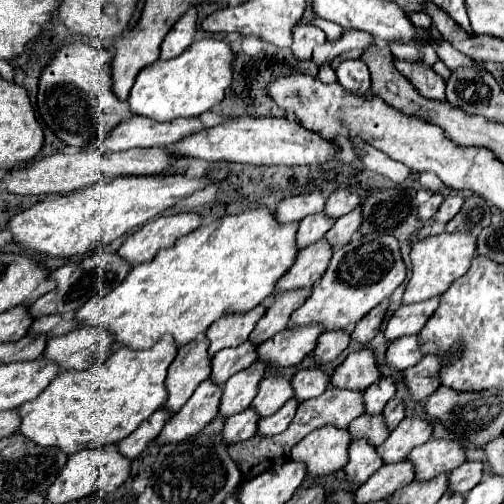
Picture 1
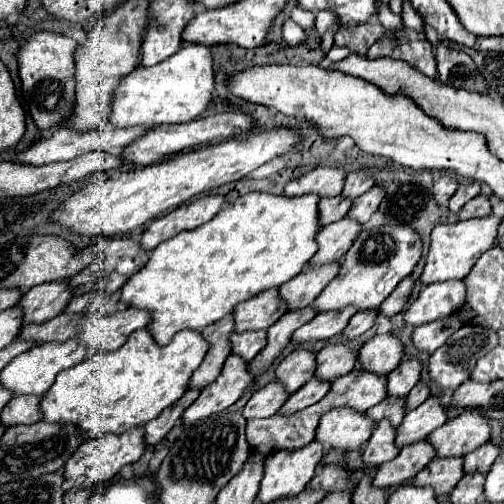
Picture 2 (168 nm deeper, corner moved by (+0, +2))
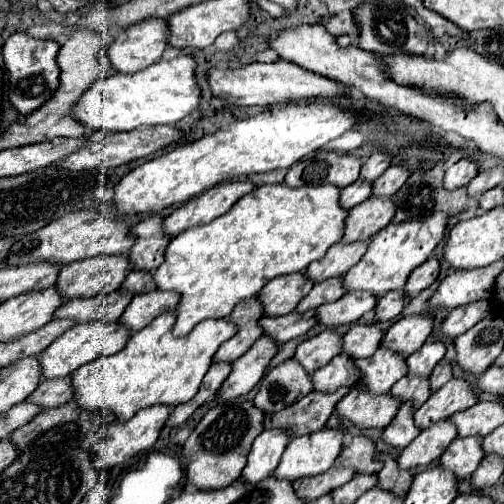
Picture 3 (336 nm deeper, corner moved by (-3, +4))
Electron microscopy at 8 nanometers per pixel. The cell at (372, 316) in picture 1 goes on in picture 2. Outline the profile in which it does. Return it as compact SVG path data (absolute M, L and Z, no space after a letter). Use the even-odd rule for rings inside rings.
M406 277L406 279L390 293L390 297L386 299L386 303L382 303L382 307L378 307L378 313L384 315L384 317L396 315L396 313L402 311L402 307L406 305L410 293L412 293L412 279Z

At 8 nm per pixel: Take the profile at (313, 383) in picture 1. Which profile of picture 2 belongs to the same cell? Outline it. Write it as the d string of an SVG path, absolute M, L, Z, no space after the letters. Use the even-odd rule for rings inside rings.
M330 343L330 345L326 345L316 355L316 371L314 371L314 377L316 379L334 381L334 379L346 375L356 365L356 353L358 351L350 349L344 343Z

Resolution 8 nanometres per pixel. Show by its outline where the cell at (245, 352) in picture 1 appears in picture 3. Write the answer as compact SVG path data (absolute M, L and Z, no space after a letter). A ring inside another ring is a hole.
M315 309L305 311L305 313L293 311L281 317L261 317L259 323L267 335L271 335L279 345L283 345L295 337L305 335L317 323L317 313Z

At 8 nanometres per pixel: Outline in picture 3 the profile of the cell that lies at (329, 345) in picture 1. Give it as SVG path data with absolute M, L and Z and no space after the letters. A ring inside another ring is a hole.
M403 289L387 293L385 297L379 299L379 303L375 307L375 321L389 321L389 319L397 317L405 305L407 305L407 295Z

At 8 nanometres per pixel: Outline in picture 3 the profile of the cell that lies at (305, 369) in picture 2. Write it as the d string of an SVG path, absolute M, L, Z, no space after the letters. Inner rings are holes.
M325 329L319 335L315 335L311 339L305 339L297 347L295 359L303 365L303 369L307 373L313 373L321 365L327 365L331 357L339 355L341 345L343 345L343 337L333 329Z

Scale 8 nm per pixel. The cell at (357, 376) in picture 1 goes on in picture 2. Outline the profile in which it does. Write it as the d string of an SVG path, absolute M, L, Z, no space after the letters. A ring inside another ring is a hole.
M376 335L358 351L362 371L374 375L388 375L402 359L402 343L392 335Z

